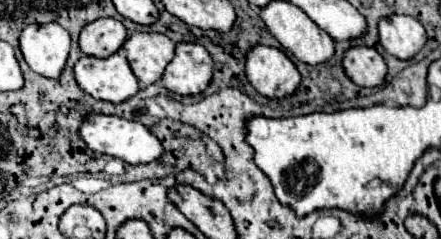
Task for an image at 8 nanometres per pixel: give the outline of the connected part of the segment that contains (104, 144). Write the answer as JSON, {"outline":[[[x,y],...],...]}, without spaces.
{"outline":[[[89,115],[81,127],[81,139],[89,145],[89,149],[109,157],[117,157],[129,165],[145,165],[157,161],[163,155],[161,141],[143,123],[127,121],[115,115]]]}

